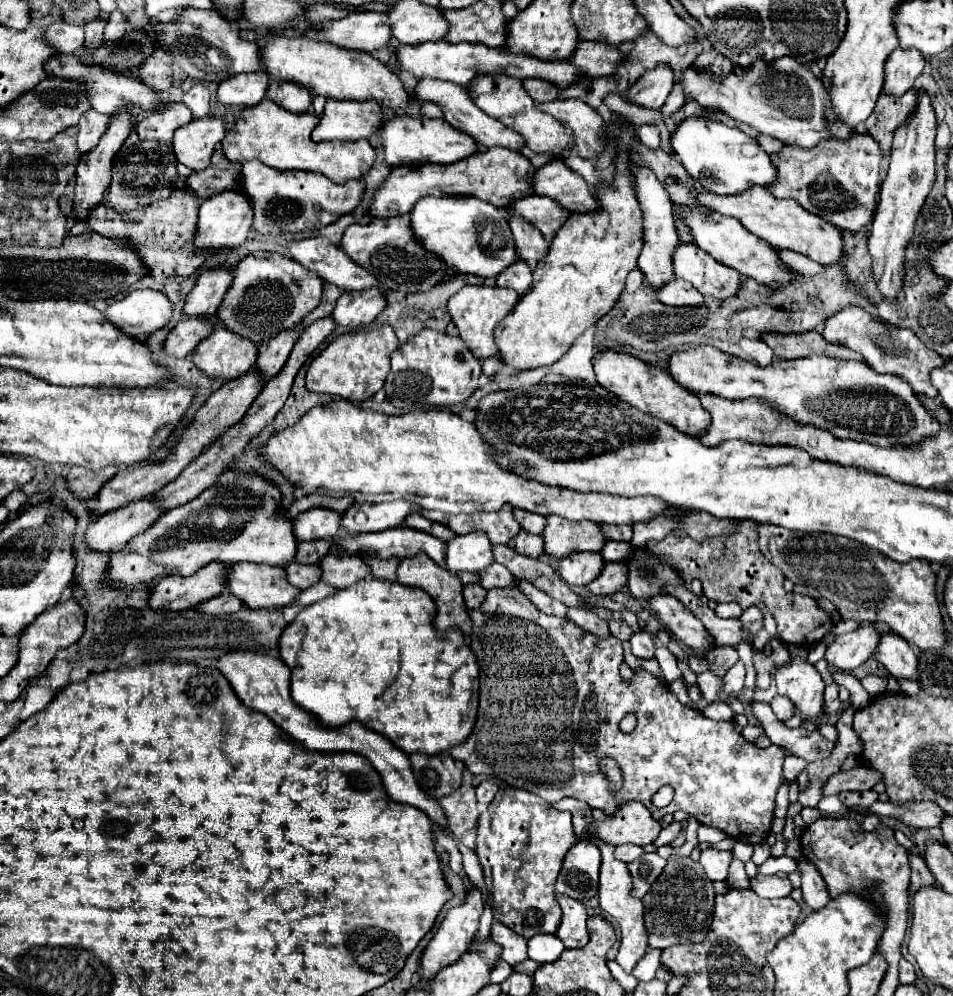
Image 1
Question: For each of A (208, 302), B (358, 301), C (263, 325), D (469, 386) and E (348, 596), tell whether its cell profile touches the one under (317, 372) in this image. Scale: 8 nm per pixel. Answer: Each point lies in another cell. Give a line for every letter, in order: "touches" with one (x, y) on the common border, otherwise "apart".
A: apart
B: touches (361, 328)
C: apart
D: touches (390, 365)
E: apart

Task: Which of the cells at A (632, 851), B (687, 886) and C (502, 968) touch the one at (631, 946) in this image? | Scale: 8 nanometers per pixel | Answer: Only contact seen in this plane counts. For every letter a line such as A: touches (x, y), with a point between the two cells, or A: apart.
A: touches (617, 857)
B: touches (643, 924)
C: apart

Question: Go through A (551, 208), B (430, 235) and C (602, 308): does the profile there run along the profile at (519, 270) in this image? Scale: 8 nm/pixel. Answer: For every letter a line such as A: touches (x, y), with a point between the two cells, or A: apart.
A: apart
B: touches (506, 267)
C: touches (531, 283)

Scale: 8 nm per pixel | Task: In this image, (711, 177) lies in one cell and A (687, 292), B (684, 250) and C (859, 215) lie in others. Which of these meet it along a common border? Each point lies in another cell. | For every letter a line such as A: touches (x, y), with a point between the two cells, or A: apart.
A: apart
B: apart
C: touches (776, 169)

